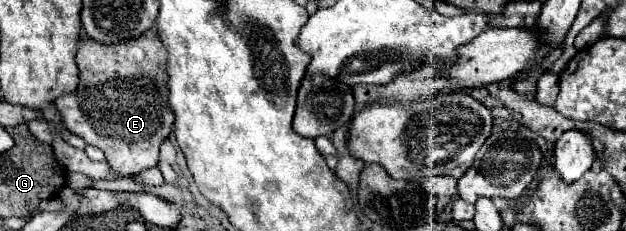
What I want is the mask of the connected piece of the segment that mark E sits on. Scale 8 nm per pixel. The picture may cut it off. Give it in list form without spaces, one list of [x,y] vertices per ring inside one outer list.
[[[147,30],[135,40],[117,44],[101,44],[93,38],[81,38],[77,48],[79,86],[73,92],[61,94],[55,100],[55,108],[61,114],[65,130],[81,136],[87,144],[105,152],[109,166],[121,176],[139,174],[145,168],[153,168],[159,162],[159,146],[173,128],[173,112],[167,106],[167,76],[165,76],[165,48],[157,40],[157,32]]]

